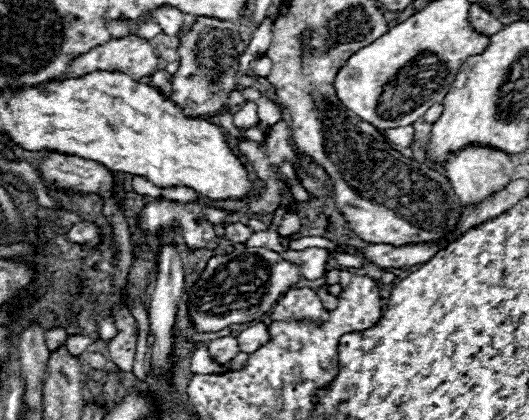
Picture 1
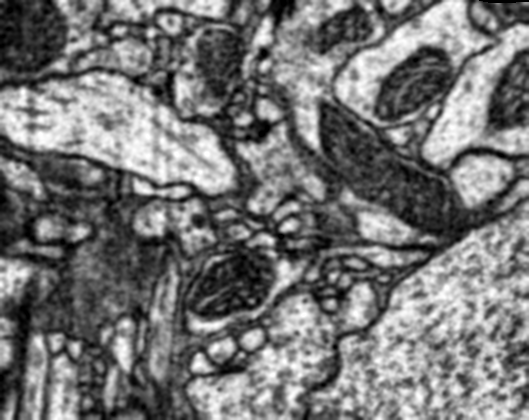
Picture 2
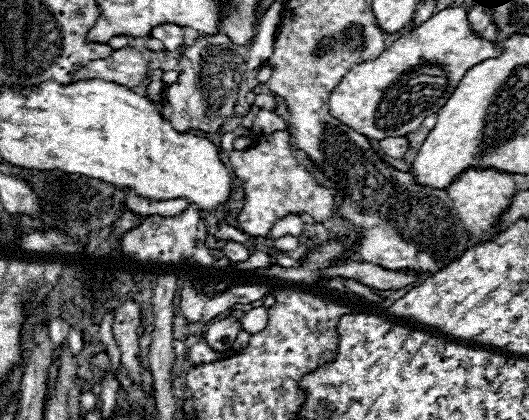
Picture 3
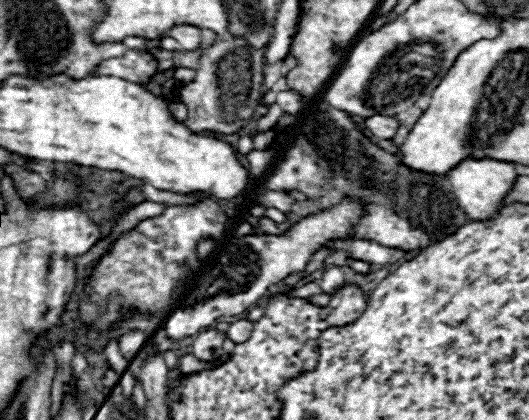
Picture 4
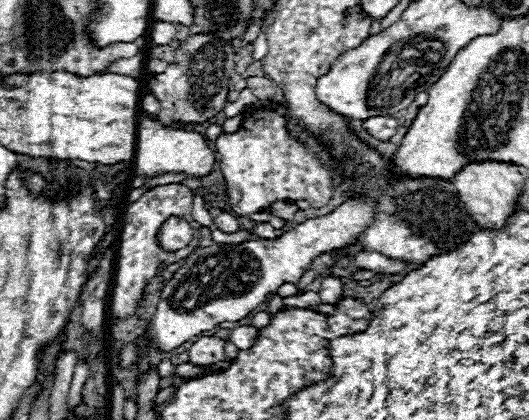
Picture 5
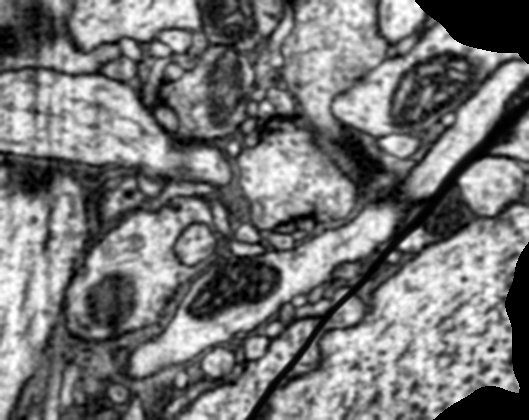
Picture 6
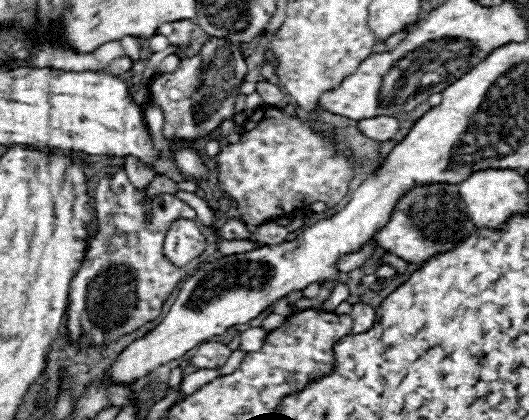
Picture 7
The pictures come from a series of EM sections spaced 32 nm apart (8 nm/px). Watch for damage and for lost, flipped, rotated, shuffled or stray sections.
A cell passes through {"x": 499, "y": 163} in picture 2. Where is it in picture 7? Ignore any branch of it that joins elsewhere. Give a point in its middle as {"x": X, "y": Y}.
{"x": 493, "y": 196}

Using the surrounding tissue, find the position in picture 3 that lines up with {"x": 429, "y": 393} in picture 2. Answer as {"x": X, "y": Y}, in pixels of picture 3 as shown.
{"x": 431, "y": 379}

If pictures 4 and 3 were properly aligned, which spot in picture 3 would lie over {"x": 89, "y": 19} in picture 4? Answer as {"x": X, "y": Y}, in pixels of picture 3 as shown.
{"x": 79, "y": 21}

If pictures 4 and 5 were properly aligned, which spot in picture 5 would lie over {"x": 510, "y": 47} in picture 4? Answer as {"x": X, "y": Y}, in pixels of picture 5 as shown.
{"x": 505, "y": 43}

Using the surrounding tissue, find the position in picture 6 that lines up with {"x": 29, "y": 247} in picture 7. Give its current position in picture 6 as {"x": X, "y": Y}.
{"x": 19, "y": 258}

